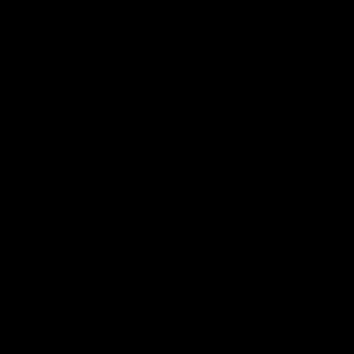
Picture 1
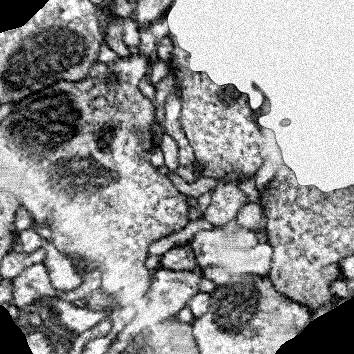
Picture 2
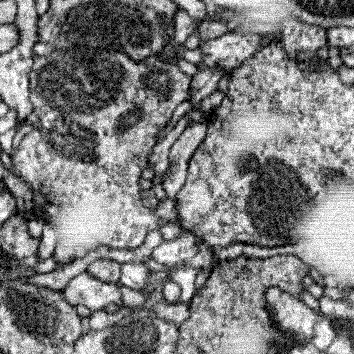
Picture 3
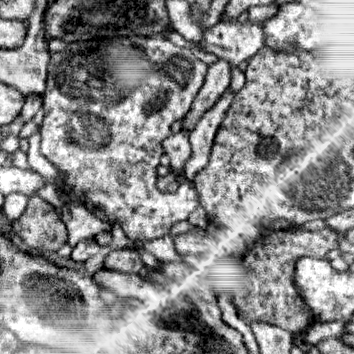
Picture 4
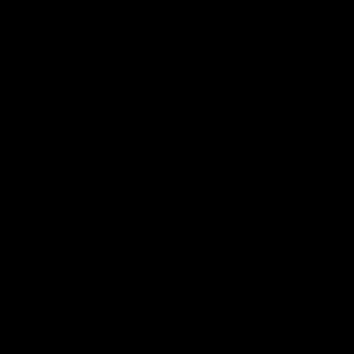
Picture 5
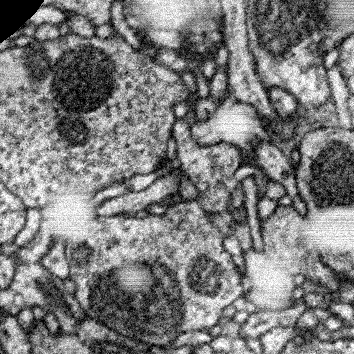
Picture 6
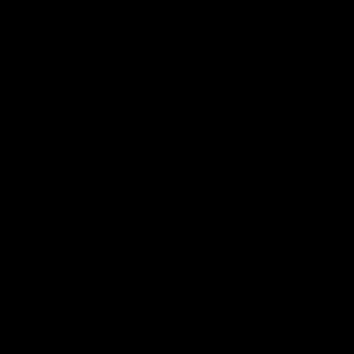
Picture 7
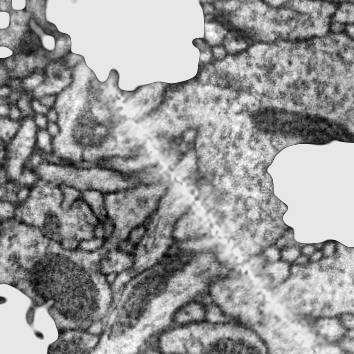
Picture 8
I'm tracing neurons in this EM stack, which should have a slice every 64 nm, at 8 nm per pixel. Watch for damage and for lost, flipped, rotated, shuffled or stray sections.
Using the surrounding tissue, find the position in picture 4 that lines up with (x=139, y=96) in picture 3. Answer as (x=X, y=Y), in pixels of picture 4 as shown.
(x=156, y=85)

